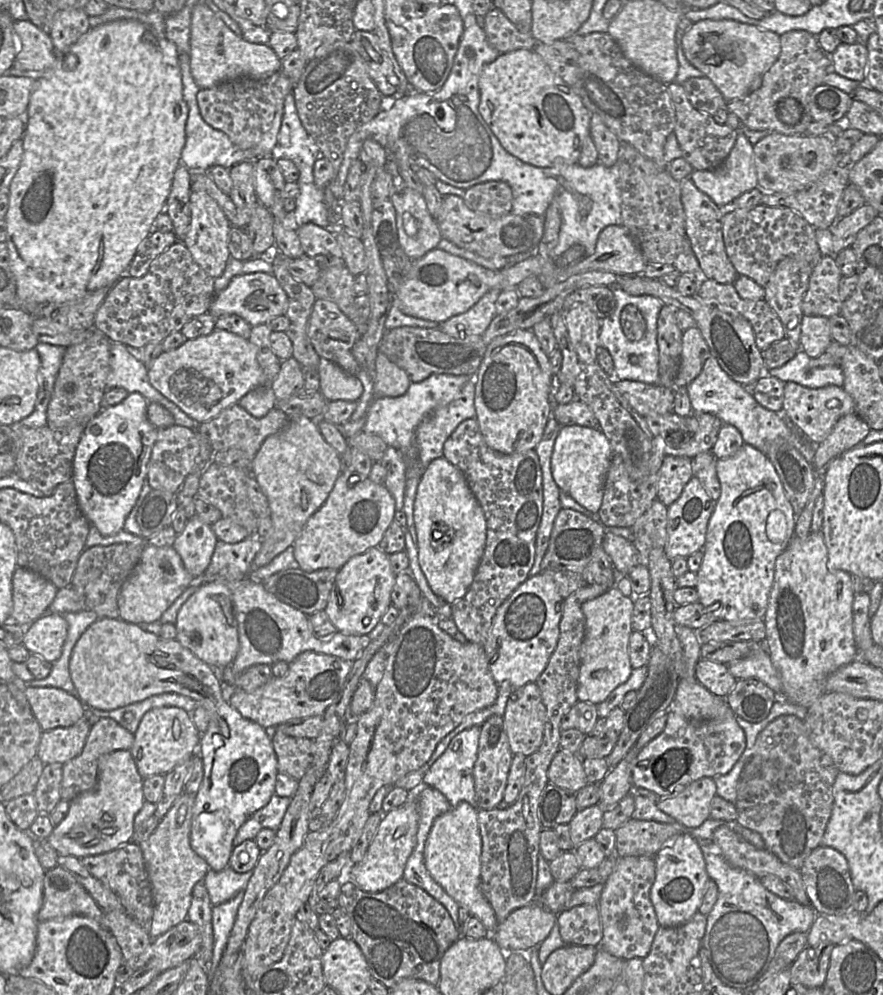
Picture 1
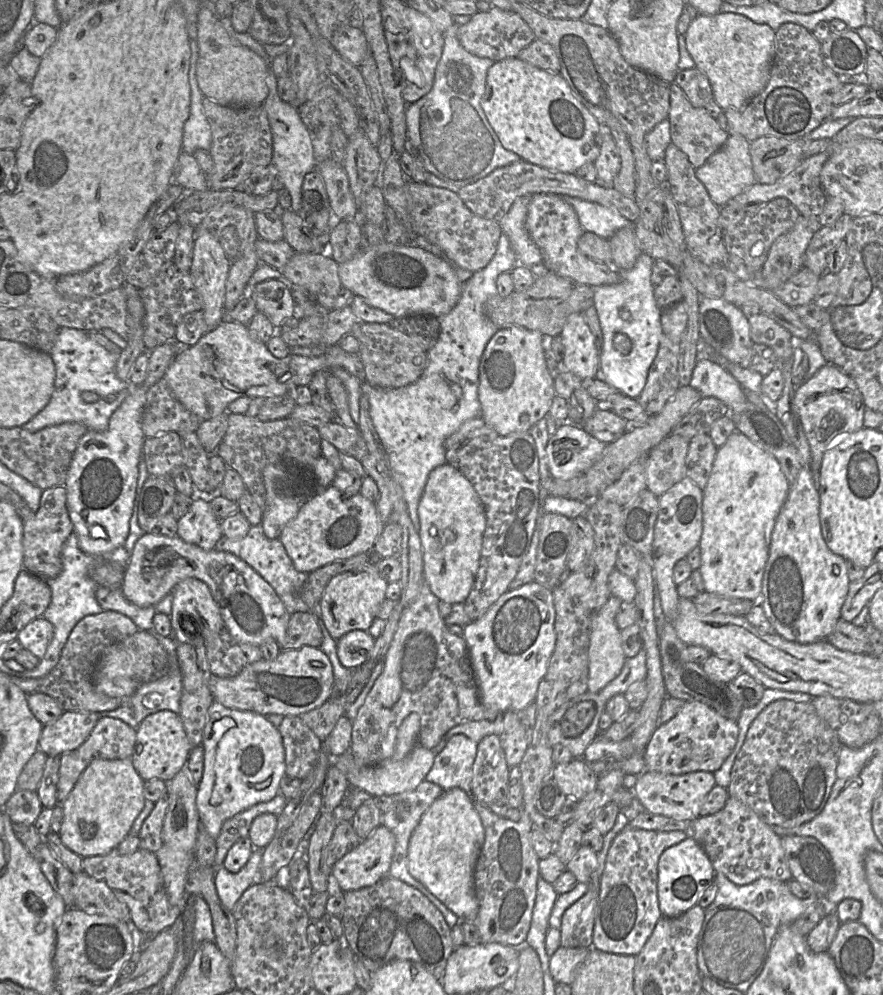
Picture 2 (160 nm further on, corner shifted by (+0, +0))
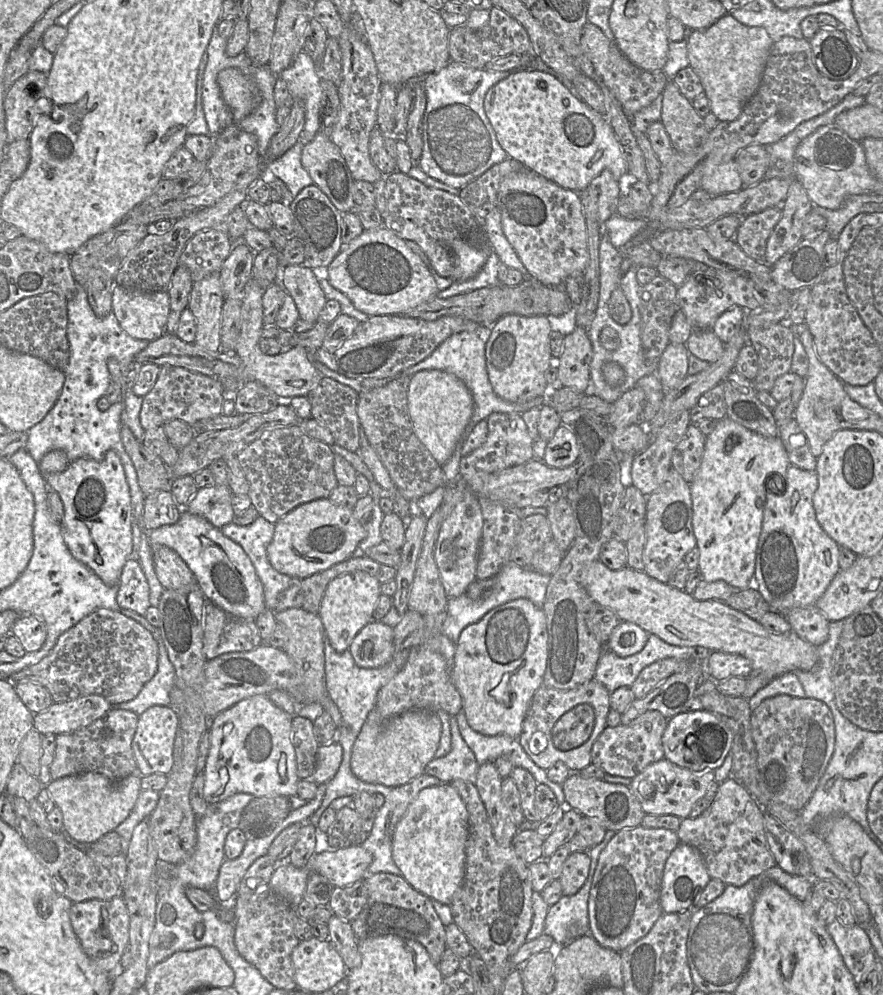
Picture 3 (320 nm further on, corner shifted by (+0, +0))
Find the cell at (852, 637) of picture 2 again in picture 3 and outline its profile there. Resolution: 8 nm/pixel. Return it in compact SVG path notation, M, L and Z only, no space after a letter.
M816 605L793 608L783 616L794 633L815 647L828 639L830 621Z

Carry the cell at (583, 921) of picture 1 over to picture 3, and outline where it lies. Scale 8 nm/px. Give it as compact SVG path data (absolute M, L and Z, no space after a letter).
M573 852L563 863L562 873L559 881L562 886L563 895L573 895L585 883L591 864L588 852Z

